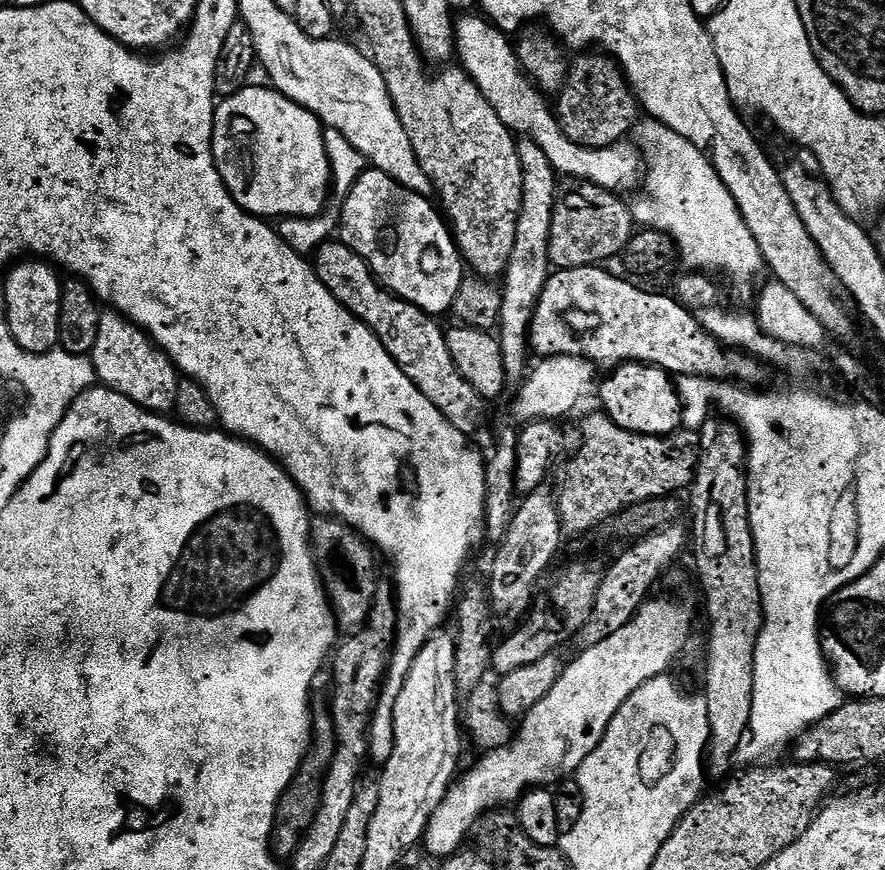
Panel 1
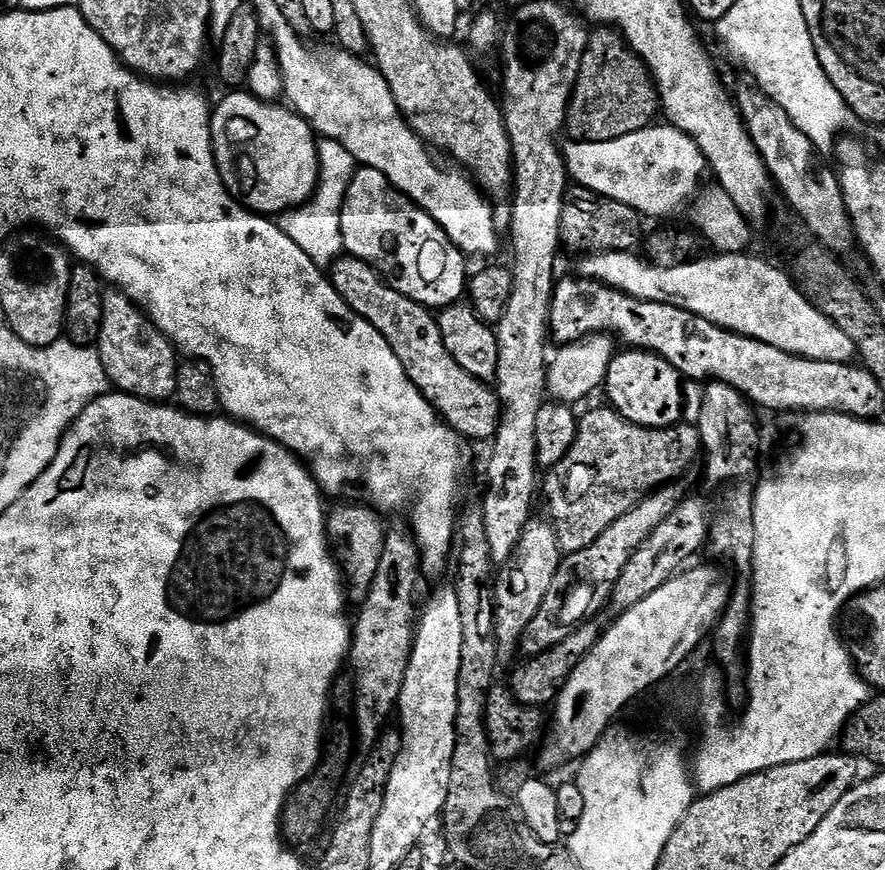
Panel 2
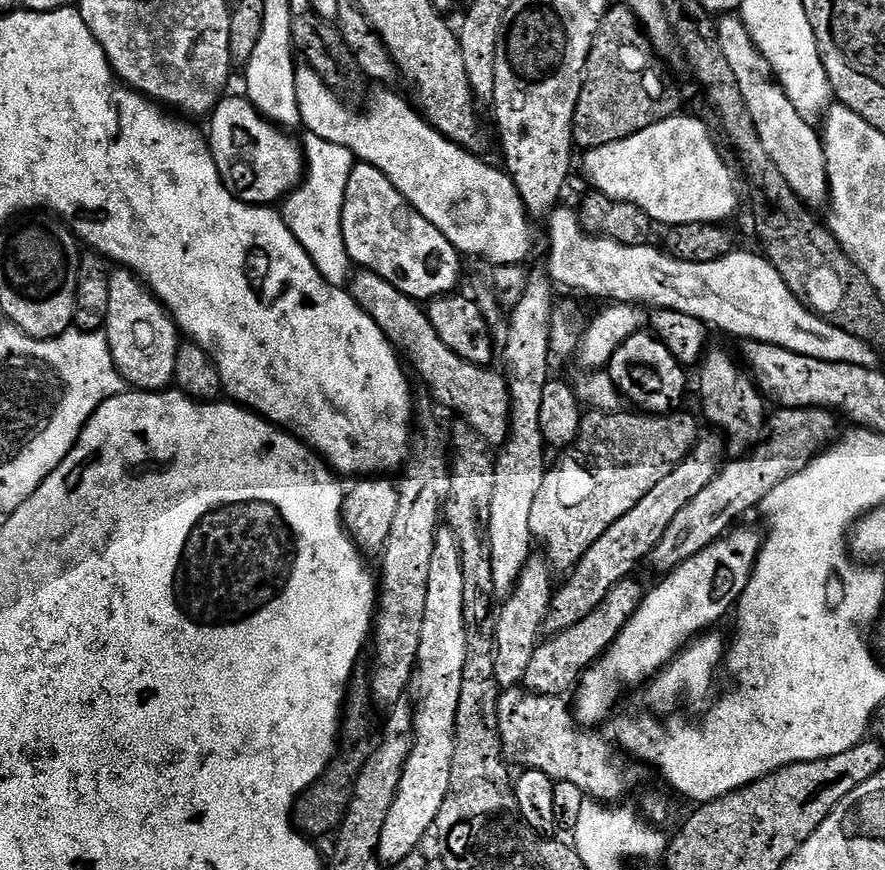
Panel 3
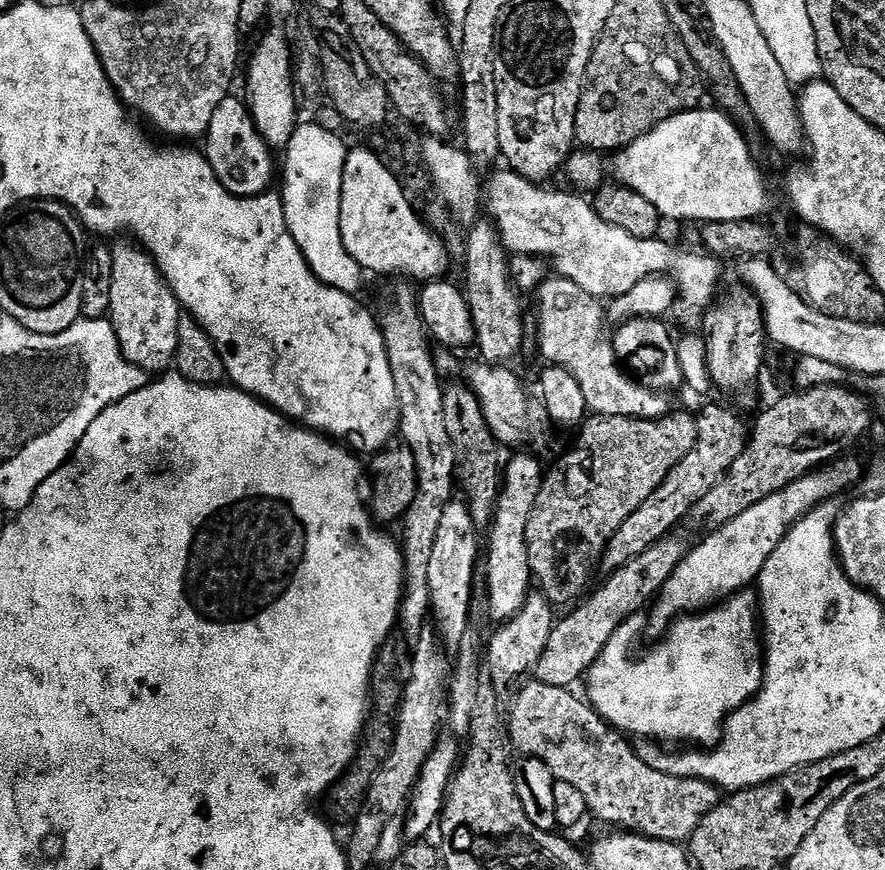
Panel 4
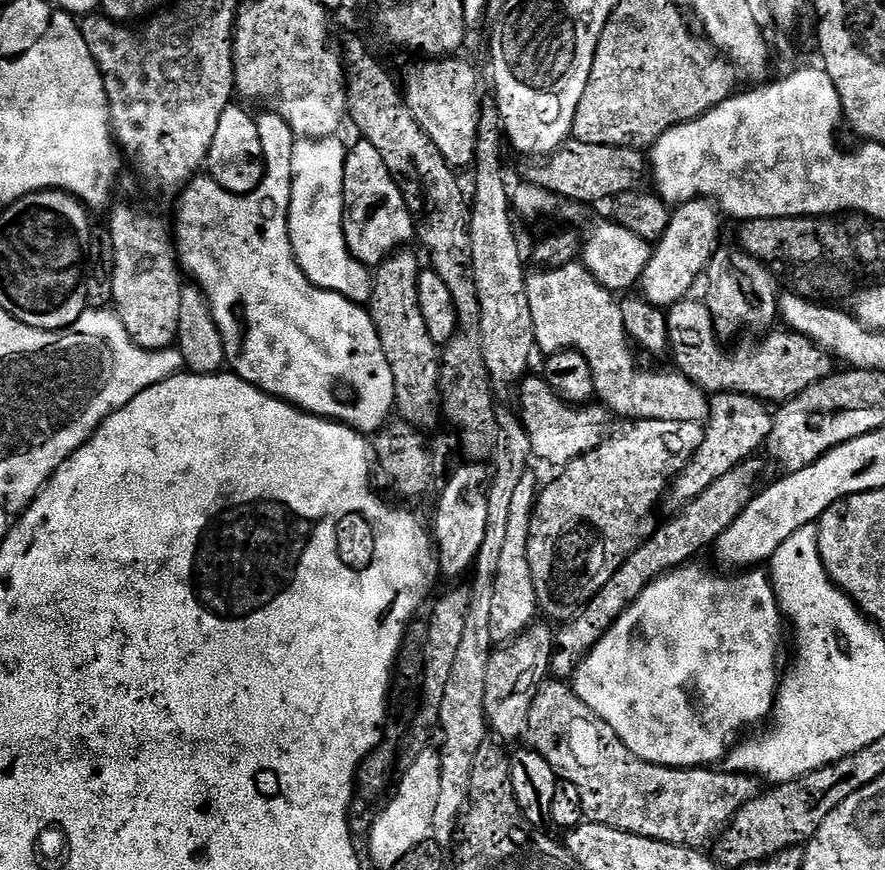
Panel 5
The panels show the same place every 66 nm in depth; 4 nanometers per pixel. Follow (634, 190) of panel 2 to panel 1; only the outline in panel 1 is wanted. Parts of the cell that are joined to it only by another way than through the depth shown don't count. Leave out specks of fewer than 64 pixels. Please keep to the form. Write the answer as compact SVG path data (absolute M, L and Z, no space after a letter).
M483 15L464 16L456 20L456 56L459 67L482 90L486 102L494 106L494 114L502 118L508 129L520 138L533 140L542 146L542 152L554 166L557 174L564 178L575 178L589 184L597 184L608 192L624 194L642 180L642 156L628 142L612 145L611 148L583 148L574 142L560 127L559 119L547 104L541 92L528 78L524 67L516 56L513 41Z

